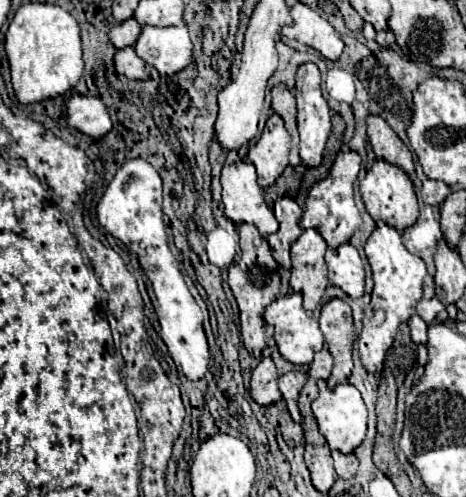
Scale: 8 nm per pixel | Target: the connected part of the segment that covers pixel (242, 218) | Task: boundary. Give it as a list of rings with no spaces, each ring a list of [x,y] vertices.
[[[236,162],[230,166],[224,166],[222,170],[222,202],[224,202],[224,214],[228,220],[236,224],[254,224],[262,236],[274,234],[278,230],[278,222],[272,214],[272,210],[264,202],[264,190],[258,186],[256,168],[250,162]]]

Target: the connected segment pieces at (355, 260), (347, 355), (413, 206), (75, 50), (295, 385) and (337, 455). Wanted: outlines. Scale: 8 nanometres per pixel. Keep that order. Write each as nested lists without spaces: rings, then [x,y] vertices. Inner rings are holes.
[[[342,244],[336,250],[328,248],[326,264],[330,284],[342,288],[352,298],[360,298],[364,294],[364,266],[352,244]]]
[[[328,300],[322,306],[320,330],[328,344],[328,350],[334,356],[334,368],[328,378],[328,386],[334,388],[340,382],[346,382],[354,367],[352,359],[353,345],[356,341],[352,310],[344,300]]]
[[[376,160],[368,168],[364,180],[360,180],[360,194],[362,194],[362,200],[366,204],[368,214],[374,220],[384,220],[386,224],[390,224],[398,230],[412,226],[418,218],[418,200],[416,200],[412,180],[408,178],[408,174],[404,170],[400,170],[398,166],[386,162],[386,160]]]
[[[28,2],[18,8],[6,32],[6,56],[12,70],[12,86],[22,104],[60,96],[80,80],[84,62],[80,48],[80,26],[60,6]]]
[[[288,372],[288,374],[280,376],[280,380],[278,380],[278,388],[280,388],[280,392],[288,404],[290,416],[296,424],[302,422],[302,416],[298,410],[298,394],[300,394],[304,382],[306,382],[306,374],[302,374],[302,372]]]
[[[334,450],[332,458],[334,458],[336,474],[340,478],[352,478],[356,474],[356,470],[358,470],[358,458],[354,454],[342,454],[342,452]]]

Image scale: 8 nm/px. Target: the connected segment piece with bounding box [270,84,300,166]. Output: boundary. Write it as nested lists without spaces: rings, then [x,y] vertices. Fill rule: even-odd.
[[[276,84],[272,90],[272,110],[286,122],[286,130],[292,136],[292,146],[290,146],[290,164],[298,166],[300,164],[300,154],[298,154],[298,130],[296,130],[296,102],[290,90],[284,84]]]

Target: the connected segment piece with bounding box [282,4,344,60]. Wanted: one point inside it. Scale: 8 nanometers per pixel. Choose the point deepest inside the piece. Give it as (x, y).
(309, 27)

